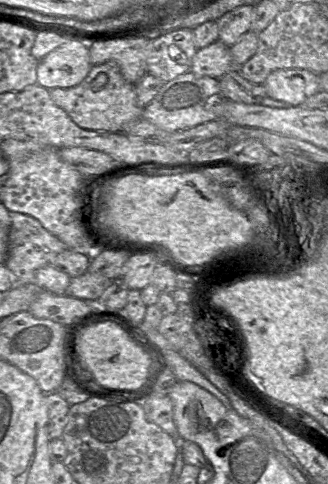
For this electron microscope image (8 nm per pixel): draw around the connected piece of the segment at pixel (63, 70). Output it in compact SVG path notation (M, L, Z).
M75 39L54 49L37 67L37 84L50 90L80 84L91 70L89 45Z

